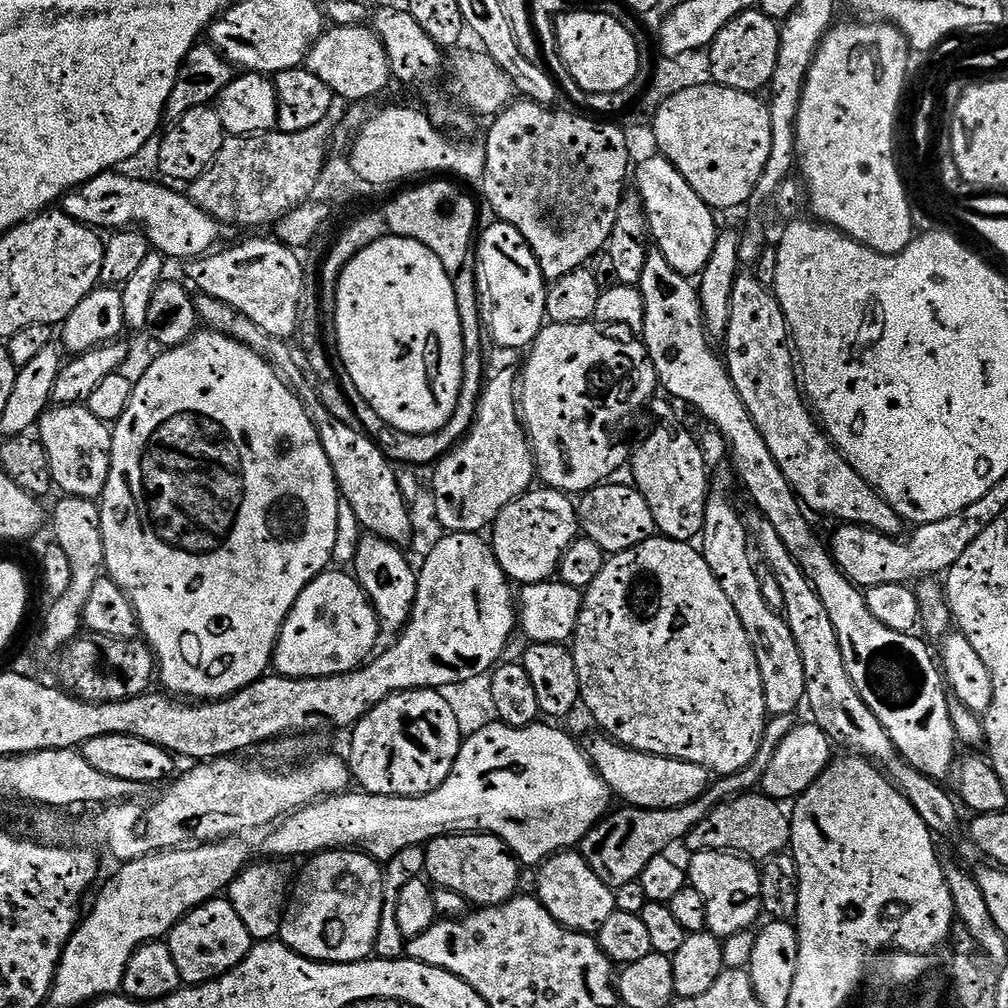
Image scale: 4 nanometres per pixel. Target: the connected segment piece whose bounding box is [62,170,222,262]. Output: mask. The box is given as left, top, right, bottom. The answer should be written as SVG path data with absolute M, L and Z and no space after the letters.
M109 170L98 174L82 187L72 189L62 201L62 211L97 230L124 230L129 226L139 226L155 251L161 252L165 258L172 259L173 256L183 262L206 256L221 243L220 221L194 203L191 195L184 193L183 196L172 188L120 174L119 171Z

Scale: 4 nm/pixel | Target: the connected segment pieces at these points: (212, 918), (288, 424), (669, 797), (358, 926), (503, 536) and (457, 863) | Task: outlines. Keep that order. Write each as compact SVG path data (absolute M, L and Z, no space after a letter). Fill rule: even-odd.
M217 898L199 904L193 912L179 920L168 933L166 943L178 962L181 981L194 985L215 980L222 973L229 972L235 964L240 964L248 957L254 941L246 926L242 926L242 918L238 918L231 902L227 898Z
M200 330L186 343L159 354L161 356L141 374L140 381L137 379L133 383L130 402L112 428L112 465L104 494L98 500L106 550L104 566L111 580L132 600L143 639L158 661L159 683L161 680L169 688L165 688L169 693L180 698L191 698L196 702L224 700L250 686L269 671L276 655L280 631L294 602L298 602L302 590L306 590L306 586L331 565L328 563L340 540L342 497L334 466L322 446L322 438L312 415L283 375L260 353L247 348L241 340L228 336L225 332ZM218 434L226 434L226 438L238 440L248 472L248 482L228 478L214 462L206 462L212 458L206 454L212 454L214 440L220 440Z
M633 748L621 751L620 761L595 761L596 771L608 781L608 787L617 797L624 799L625 805L634 808L677 808L700 799L710 787L710 774L702 766L687 764L681 760L672 760L669 756L649 756L647 752L636 752Z
M337 850L334 852L317 852L315 856L307 861L304 869L299 869L298 879L290 892L290 899L284 909L284 920L280 924L280 935L278 937L281 944L294 950L299 956L304 956L307 960L321 960L324 964L353 964L359 960L369 959L375 953L376 939L378 938L378 924L382 922L382 906L386 899L384 893L384 872L379 863L371 856L359 850Z
M547 486L538 488L510 502L510 506L498 514L490 529L492 553L498 558L509 581L520 586L551 581L559 573L560 563L568 548L582 532L580 513L573 497Z
M453 834L429 840L424 852L424 868L427 879L436 888L454 890L462 894L469 905L491 906L505 904L517 895L521 865L510 849L496 836L487 834Z

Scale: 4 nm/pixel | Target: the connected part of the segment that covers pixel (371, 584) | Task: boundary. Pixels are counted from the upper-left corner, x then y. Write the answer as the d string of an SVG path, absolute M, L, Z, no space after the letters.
M361 535L360 545L356 548L356 569L354 575L362 590L372 599L381 625L385 629L403 629L412 616L412 607L416 601L417 569L404 557L405 549L398 544L383 540L381 536Z

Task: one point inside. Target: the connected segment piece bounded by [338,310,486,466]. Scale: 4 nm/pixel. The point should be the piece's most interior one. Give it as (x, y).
(407, 449)

